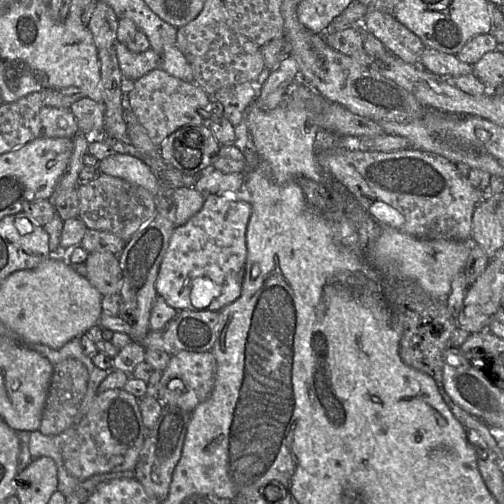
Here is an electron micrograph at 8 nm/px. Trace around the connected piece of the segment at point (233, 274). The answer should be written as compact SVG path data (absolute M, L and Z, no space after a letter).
M243 186L239 194L210 195L206 197L202 209L184 225L175 227L169 246L163 257L155 284L157 294L176 309L193 311L217 311L239 298L245 275L247 246L246 231L252 206Z

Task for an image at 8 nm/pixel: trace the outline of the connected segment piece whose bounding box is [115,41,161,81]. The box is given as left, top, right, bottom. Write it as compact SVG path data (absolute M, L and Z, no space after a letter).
M118 41L115 43L115 48L119 68L123 77L129 80L136 81L161 66L160 55L151 48L143 53L134 53Z

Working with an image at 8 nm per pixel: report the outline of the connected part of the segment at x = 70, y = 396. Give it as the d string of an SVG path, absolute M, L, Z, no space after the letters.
M67 358L53 366L53 375L38 431L52 436L73 425L85 396L89 374L86 366L75 358Z

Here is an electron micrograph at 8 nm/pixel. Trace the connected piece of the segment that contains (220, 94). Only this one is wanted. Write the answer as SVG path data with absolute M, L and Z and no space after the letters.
M261 79L258 83L228 86L215 92L212 97L223 105L223 116L237 127L245 121L245 111L260 95L262 85Z

